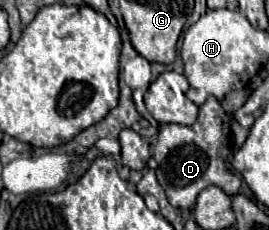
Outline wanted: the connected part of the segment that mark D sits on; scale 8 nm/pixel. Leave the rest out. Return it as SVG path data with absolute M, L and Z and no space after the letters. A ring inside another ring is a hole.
M208 98L200 106L198 120L192 126L180 126L180 124L164 124L160 126L158 142L154 146L154 158L158 162L156 168L156 178L158 184L164 188L168 202L178 208L192 208L196 202L196 196L208 188L208 186L218 186L222 188L228 196L234 196L240 190L242 178L234 176L232 172L226 170L226 162L220 156L220 146L224 144L224 128L228 126L230 118L226 116L222 104L218 98Z

